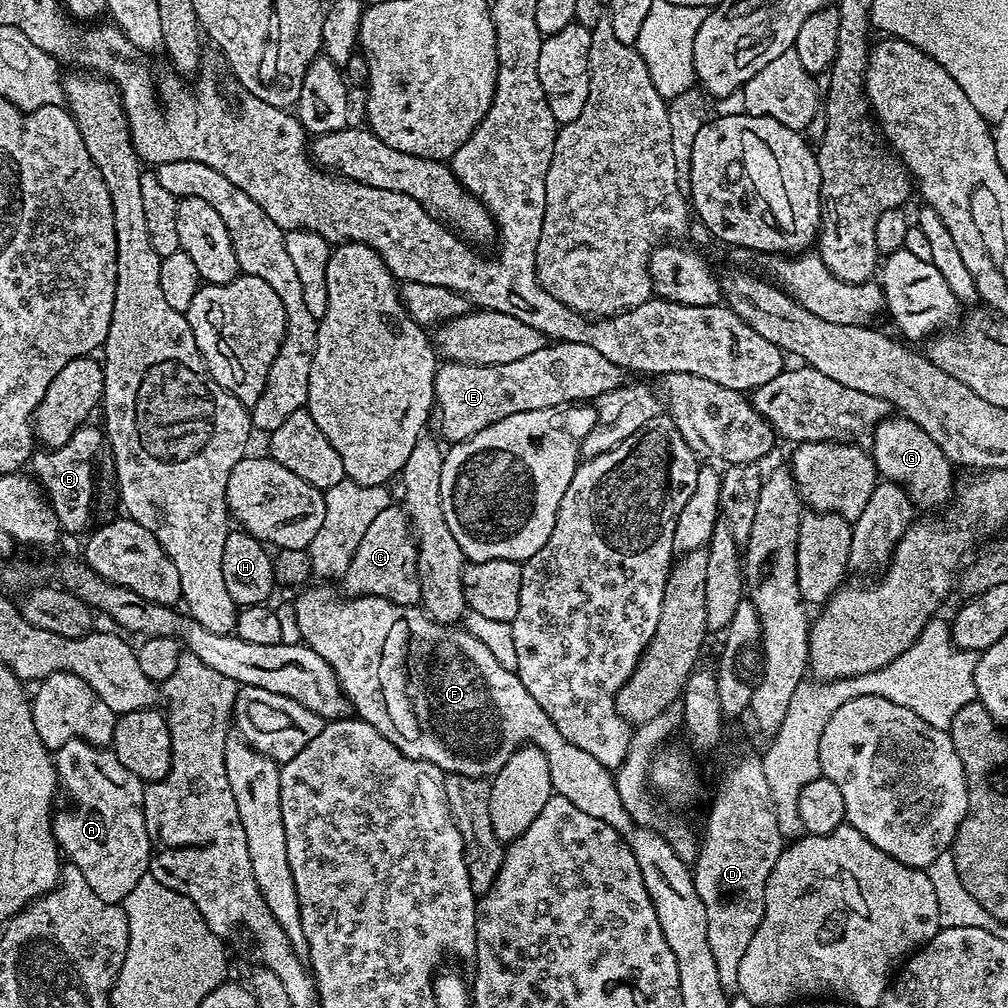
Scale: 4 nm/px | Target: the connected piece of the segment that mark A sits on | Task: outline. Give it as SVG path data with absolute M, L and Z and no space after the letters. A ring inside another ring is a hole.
M71 740L54 752L56 778L59 787L68 795L72 808L65 812L57 811L52 818L52 833L61 853L78 870L82 870L82 878L102 902L123 905L124 900L138 886L143 876L149 875L152 863L152 843L146 834L146 818L144 817L145 781L139 780L107 747L99 748L85 740Z

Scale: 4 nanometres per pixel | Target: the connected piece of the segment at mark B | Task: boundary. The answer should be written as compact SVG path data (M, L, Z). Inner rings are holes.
M85 422L65 445L33 451L30 472L52 504L61 529L65 533L80 532L92 520L92 499L96 496L96 468L92 459L100 452L106 436L92 422Z

